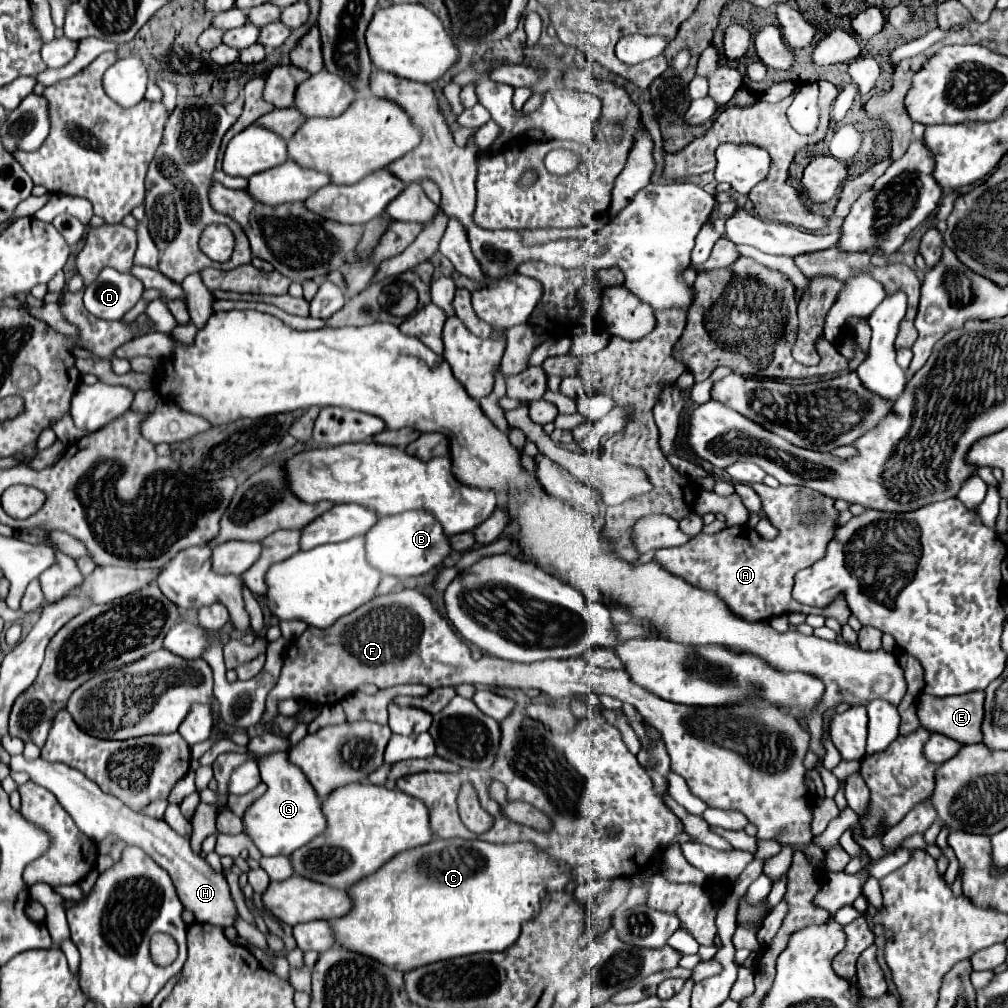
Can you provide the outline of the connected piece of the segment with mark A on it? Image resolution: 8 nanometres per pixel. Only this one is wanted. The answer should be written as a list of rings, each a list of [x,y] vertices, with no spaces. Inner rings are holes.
[[[752,484],[752,488],[760,496],[764,512],[780,530],[778,538],[766,542],[748,524],[724,528],[716,534],[700,532],[684,546],[656,550],[654,562],[658,562],[670,574],[684,578],[692,586],[702,586],[704,590],[714,592],[726,606],[730,606],[730,610],[734,610],[736,616],[746,622],[760,622],[788,612],[802,612],[836,618],[842,626],[848,624],[850,610],[846,610],[846,602],[842,602],[842,598],[828,608],[810,608],[792,598],[794,574],[822,558],[826,552],[826,542],[836,530],[834,520],[838,510],[834,508],[834,516],[828,516],[814,496],[802,492],[802,486],[770,488],[766,484]]]

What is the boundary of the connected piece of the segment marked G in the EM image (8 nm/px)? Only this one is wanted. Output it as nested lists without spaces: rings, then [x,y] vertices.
[[[270,752],[264,756],[252,754],[260,766],[260,776],[268,790],[246,810],[244,824],[246,836],[264,856],[290,856],[294,850],[306,846],[326,830],[326,818],[322,814],[322,800],[304,772],[288,760],[288,752]]]

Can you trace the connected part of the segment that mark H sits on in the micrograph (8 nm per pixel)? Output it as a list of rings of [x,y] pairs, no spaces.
[[[16,754],[16,756],[10,758],[10,768],[14,772],[26,772],[32,782],[36,782],[36,784],[44,786],[46,790],[50,790],[52,794],[56,794],[58,802],[72,816],[76,826],[88,838],[92,838],[94,842],[100,842],[106,834],[114,832],[126,844],[142,848],[158,866],[162,866],[170,874],[184,908],[194,912],[196,922],[216,924],[216,926],[222,926],[222,928],[234,924],[236,906],[232,902],[232,896],[230,896],[224,874],[212,872],[212,868],[206,864],[206,860],[200,858],[190,848],[190,838],[188,836],[182,836],[182,834],[174,832],[164,820],[146,818],[146,816],[138,814],[138,812],[134,812],[120,798],[102,792],[100,786],[96,786],[92,780],[82,776],[82,772],[78,772],[78,770],[66,766],[66,764],[46,762],[44,758],[26,760],[24,754]]]

